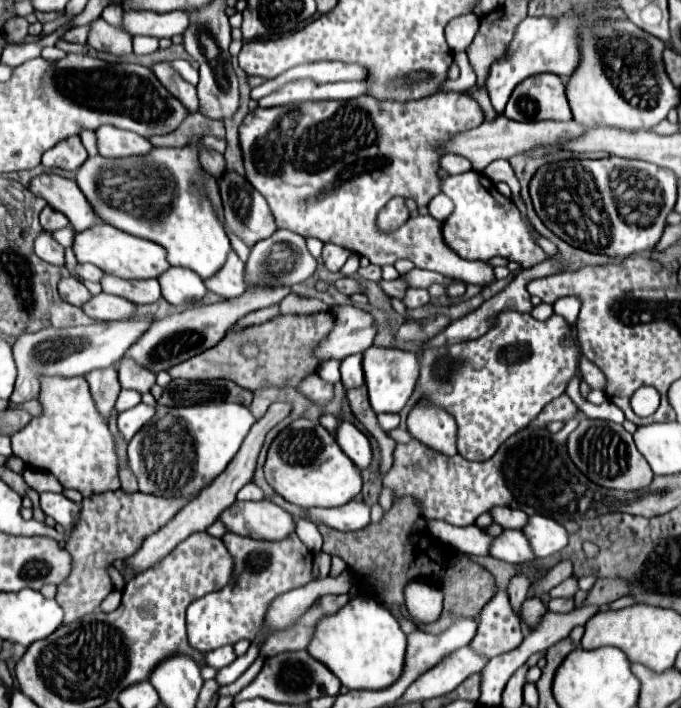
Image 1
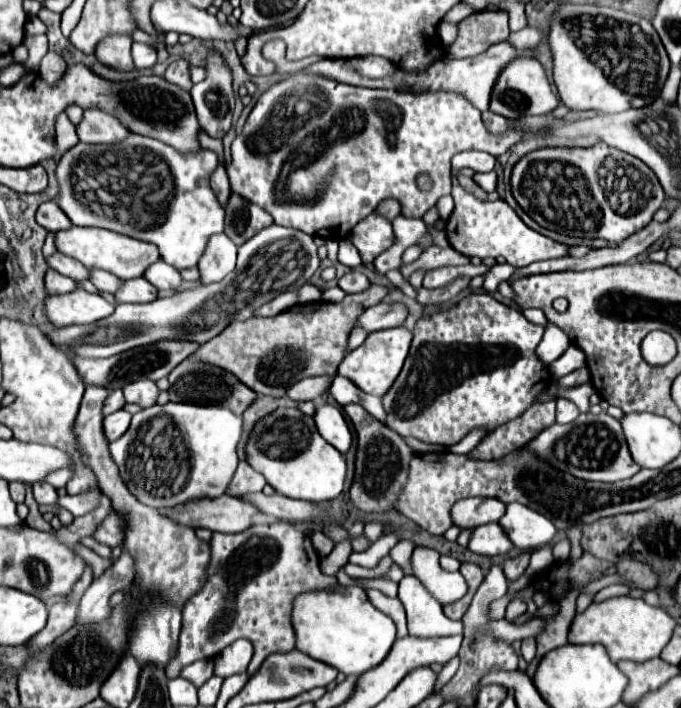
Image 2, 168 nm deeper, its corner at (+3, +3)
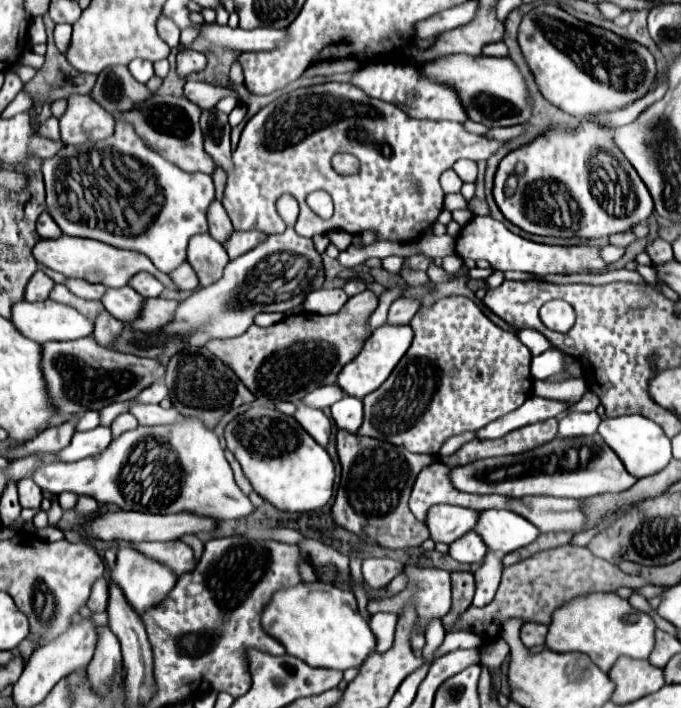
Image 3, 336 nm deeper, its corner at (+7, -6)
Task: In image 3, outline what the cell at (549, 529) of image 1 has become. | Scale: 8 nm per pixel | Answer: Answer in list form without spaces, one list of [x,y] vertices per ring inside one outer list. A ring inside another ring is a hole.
[[[487,510],[481,512],[479,524],[475,528],[479,536],[483,536],[483,542],[495,550],[495,552],[515,552],[531,542],[537,540],[541,534],[539,528],[535,528],[529,520],[523,516],[509,512],[509,510]]]

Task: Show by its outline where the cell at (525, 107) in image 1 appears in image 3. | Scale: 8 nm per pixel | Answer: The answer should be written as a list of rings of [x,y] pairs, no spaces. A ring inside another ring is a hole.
[[[451,56],[451,60],[441,60],[441,64],[425,64],[421,68],[427,72],[427,76],[435,76],[435,80],[447,80],[447,84],[455,84],[455,88],[459,88],[459,96],[463,96],[463,106],[467,108],[469,120],[495,128],[525,124],[533,114],[533,100],[525,78],[519,66],[509,58]]]

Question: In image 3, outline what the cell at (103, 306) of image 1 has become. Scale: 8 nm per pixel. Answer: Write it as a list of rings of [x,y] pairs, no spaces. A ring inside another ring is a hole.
[[[55,300],[19,302],[13,308],[11,322],[23,336],[39,344],[49,340],[79,340],[93,334],[93,322],[87,316]]]

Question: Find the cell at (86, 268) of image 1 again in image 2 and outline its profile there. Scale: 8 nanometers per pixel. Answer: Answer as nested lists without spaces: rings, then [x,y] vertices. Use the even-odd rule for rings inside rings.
[[[91,269],[91,283],[103,291],[103,293],[115,293],[115,289],[119,289],[119,281],[115,275],[111,275],[109,271],[101,271],[101,269]]]

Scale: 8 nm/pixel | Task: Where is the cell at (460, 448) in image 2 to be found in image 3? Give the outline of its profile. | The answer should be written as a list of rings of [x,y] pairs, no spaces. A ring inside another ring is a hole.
[[[531,396],[531,400],[525,400],[521,408],[487,424],[487,428],[481,428],[479,432],[475,432],[475,436],[481,440],[503,438],[505,434],[509,434],[517,428],[535,424],[535,422],[543,422],[547,418],[555,418],[559,412],[565,412],[565,410],[569,410],[569,406],[565,402],[553,402],[553,400],[547,400],[541,396]]]

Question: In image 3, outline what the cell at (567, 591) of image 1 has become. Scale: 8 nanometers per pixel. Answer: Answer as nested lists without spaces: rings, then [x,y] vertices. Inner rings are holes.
[[[525,622],[521,628],[521,642],[531,648],[531,646],[545,646],[545,636],[547,636],[547,626],[535,624],[535,622]]]

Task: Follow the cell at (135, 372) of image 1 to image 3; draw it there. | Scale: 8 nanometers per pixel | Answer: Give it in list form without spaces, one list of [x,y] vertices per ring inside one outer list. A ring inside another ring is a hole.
[[[131,402],[129,412],[139,420],[143,426],[155,426],[155,424],[171,424],[179,412],[175,408],[163,410],[159,404],[143,404],[143,402]]]

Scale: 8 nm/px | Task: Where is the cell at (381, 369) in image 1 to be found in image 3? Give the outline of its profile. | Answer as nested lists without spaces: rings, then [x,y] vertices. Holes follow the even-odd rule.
[[[383,324],[381,328],[377,328],[367,340],[365,346],[361,348],[361,352],[339,372],[337,378],[337,386],[355,396],[355,398],[365,398],[367,394],[375,392],[393,372],[393,368],[397,366],[397,362],[403,358],[405,350],[411,346],[413,340],[413,330],[411,326],[399,326],[399,328],[391,328],[389,324]]]

